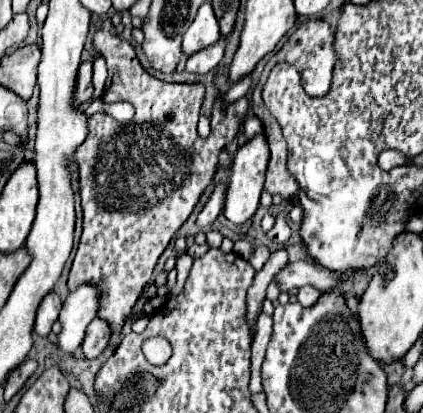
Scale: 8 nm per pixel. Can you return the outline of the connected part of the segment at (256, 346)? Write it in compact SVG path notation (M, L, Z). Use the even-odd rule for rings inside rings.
M260 313L256 321L256 339L252 343L252 381L250 381L250 387L256 389L256 393L260 391L260 365L262 365L270 335L272 335L272 317L266 313Z

